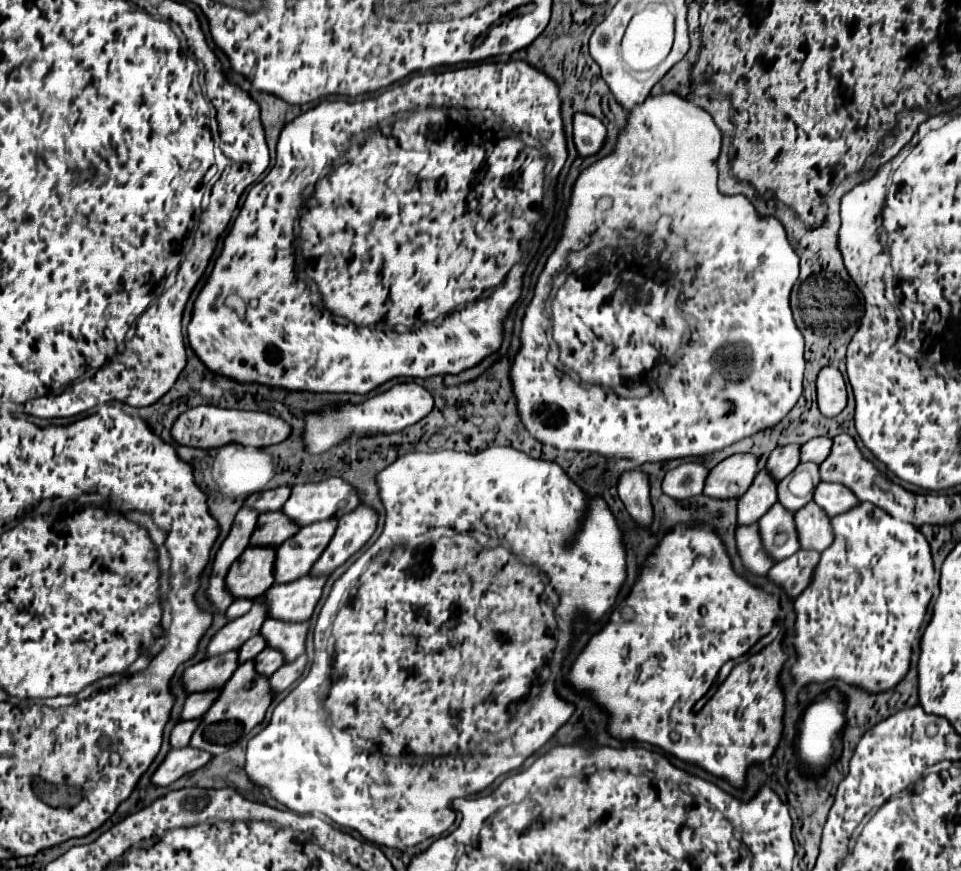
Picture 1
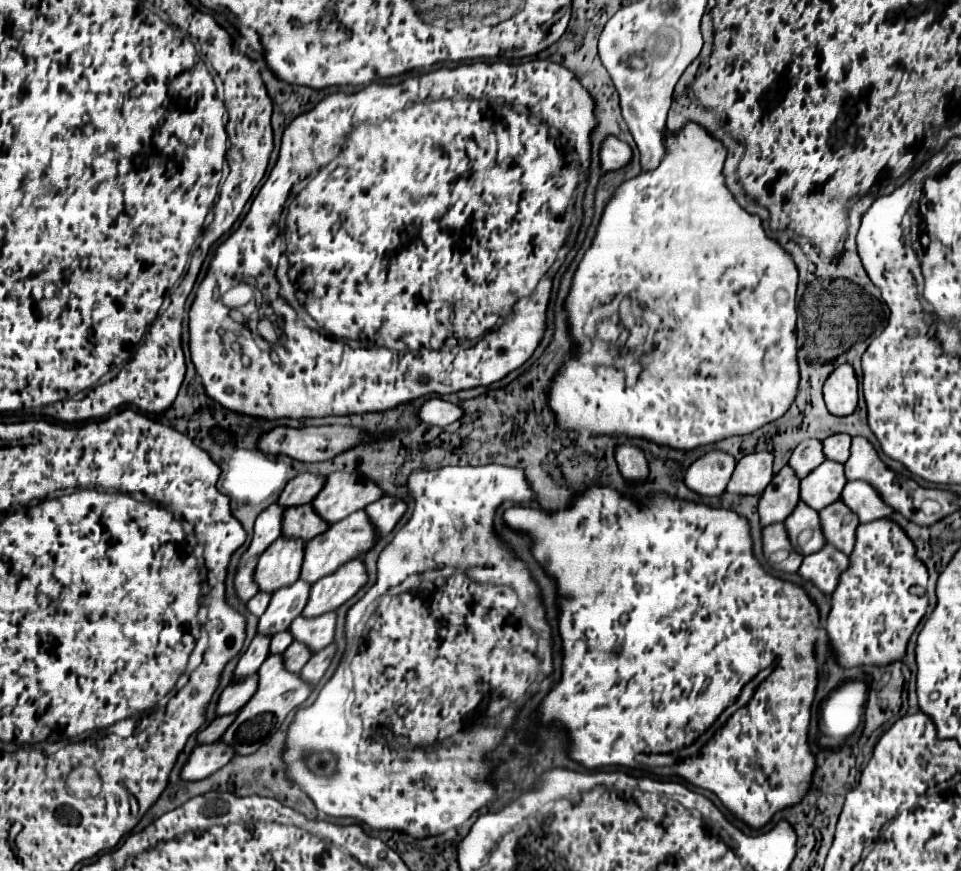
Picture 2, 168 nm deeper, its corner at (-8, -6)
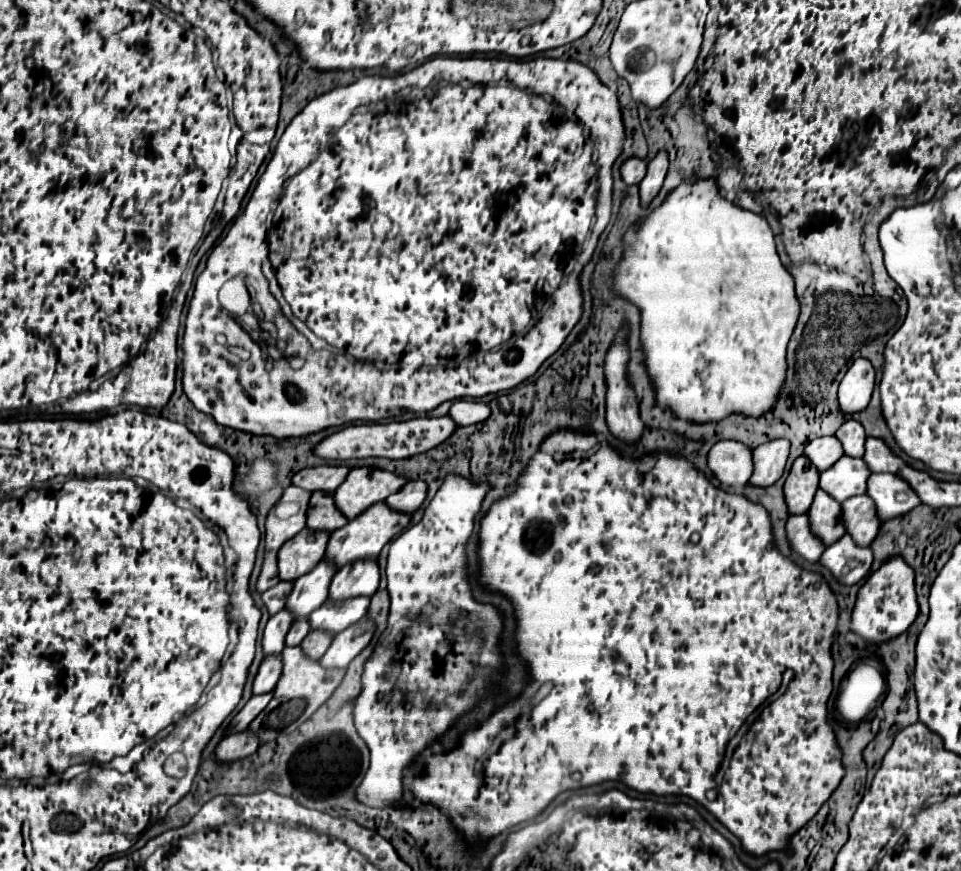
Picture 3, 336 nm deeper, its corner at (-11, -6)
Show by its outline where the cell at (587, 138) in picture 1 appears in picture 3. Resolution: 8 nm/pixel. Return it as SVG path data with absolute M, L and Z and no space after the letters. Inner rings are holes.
M635 157L627 159L621 167L621 175L627 185L639 185L643 181L643 175L647 175L647 161Z

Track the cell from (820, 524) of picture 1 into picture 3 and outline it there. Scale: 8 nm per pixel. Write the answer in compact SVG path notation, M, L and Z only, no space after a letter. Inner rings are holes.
M867 495L851 497L843 503L843 523L859 547L869 547L881 527L881 519L875 513L875 503L871 503Z

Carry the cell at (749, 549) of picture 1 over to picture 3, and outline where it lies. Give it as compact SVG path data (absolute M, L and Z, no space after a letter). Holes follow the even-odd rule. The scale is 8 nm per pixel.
M807 513L789 517L789 521L787 521L787 537L791 541L791 547L811 563L819 561L819 555L823 555L823 551L825 551L825 545L821 543L821 539L817 539L811 533Z

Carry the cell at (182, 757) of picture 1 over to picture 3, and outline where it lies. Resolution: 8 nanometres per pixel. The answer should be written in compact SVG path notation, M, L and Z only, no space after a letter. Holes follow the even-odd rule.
M243 731L243 733L231 733L227 735L215 749L215 757L219 761L233 761L233 759L243 759L253 755L259 749L259 737L253 731Z

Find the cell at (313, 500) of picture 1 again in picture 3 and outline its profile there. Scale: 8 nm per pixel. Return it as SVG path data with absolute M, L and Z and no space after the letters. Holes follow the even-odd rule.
M355 467L333 493L337 507L347 519L355 519L377 501L385 501L409 479L375 467Z

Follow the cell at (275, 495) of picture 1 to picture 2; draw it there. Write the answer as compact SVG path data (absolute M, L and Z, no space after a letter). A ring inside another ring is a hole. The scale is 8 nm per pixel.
M302 473L302 475L288 481L278 503L282 507L296 507L296 505L310 503L318 495L322 485L324 485L324 477L312 475L312 473Z

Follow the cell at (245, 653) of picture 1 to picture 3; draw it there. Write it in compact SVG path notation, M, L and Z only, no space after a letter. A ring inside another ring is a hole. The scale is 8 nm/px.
M303 617L303 619L297 619L297 621L293 623L293 627L289 629L285 643L287 643L289 647L301 645L301 641L307 637L307 633L309 633L309 631L311 631L311 627L309 627L309 623L307 623L307 617Z

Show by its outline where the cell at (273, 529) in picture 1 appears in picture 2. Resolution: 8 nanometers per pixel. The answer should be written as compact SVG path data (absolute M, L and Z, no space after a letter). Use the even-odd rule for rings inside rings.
M298 505L288 507L282 517L282 537L288 539L302 539L308 541L328 529L328 523L322 521L312 505Z

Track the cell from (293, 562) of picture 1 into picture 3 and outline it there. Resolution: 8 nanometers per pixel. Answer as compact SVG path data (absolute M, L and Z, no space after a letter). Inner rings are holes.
M385 501L375 503L367 511L363 511L359 517L355 517L353 521L349 521L345 527L341 527L341 529L337 529L337 531L331 533L331 539L329 539L325 555L335 563L335 567L343 567L343 565L353 563L357 559L363 559L363 557L373 557L375 559L375 557L379 557L381 549L395 535L399 535L403 529L409 527L409 521L411 521L409 513L395 511Z

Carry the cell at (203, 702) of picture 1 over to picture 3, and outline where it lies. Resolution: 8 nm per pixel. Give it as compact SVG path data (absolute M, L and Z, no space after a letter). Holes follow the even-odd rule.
M281 653L279 655L267 655L259 667L257 679L253 683L253 695L269 693L275 689L275 683L279 681L283 663L281 663Z

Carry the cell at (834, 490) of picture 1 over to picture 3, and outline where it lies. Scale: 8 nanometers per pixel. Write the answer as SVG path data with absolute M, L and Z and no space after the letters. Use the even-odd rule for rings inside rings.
M873 473L867 481L867 495L875 501L877 513L883 521L905 515L919 505L919 497L911 491L905 479L891 473Z

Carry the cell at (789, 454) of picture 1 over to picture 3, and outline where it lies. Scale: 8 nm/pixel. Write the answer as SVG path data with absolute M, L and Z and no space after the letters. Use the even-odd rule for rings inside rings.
M831 435L831 437L819 437L819 439L811 441L805 447L805 455L811 459L811 463L815 463L815 467L819 471L825 471L835 461L839 461L845 455L845 451L843 451L839 439Z

